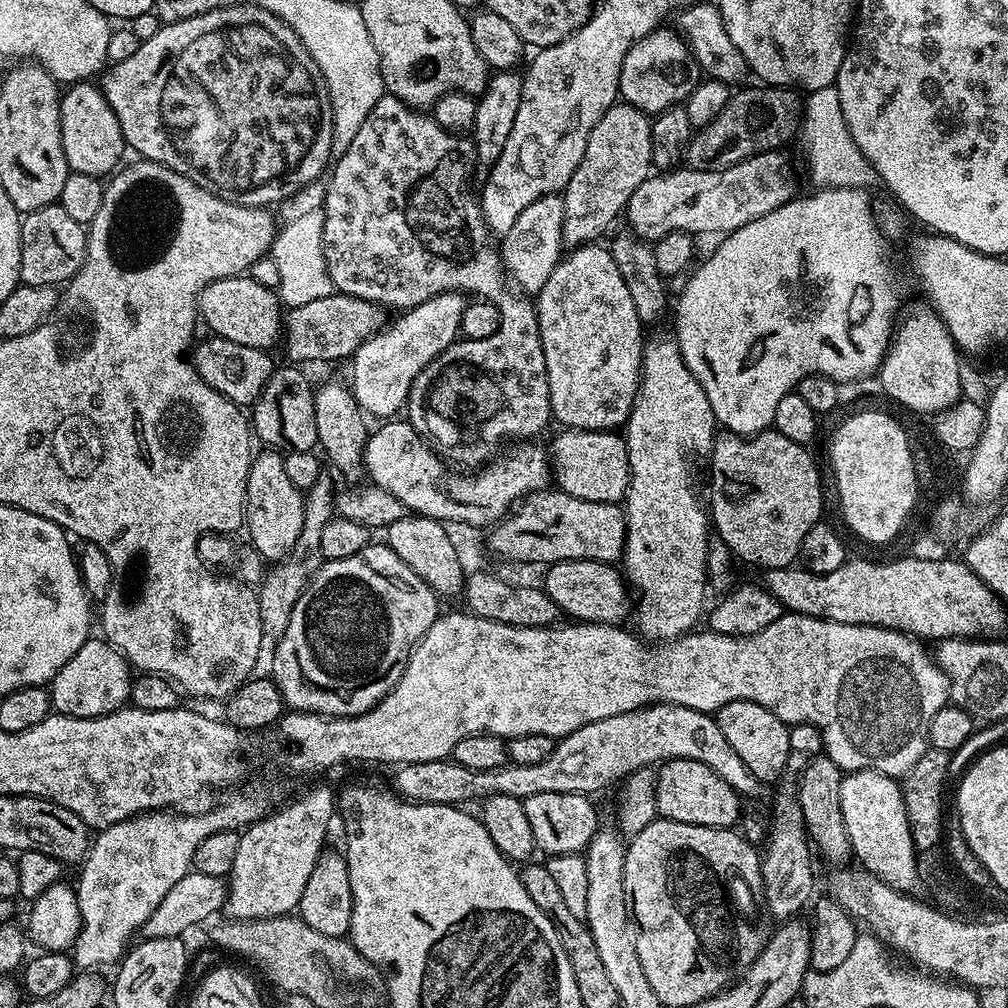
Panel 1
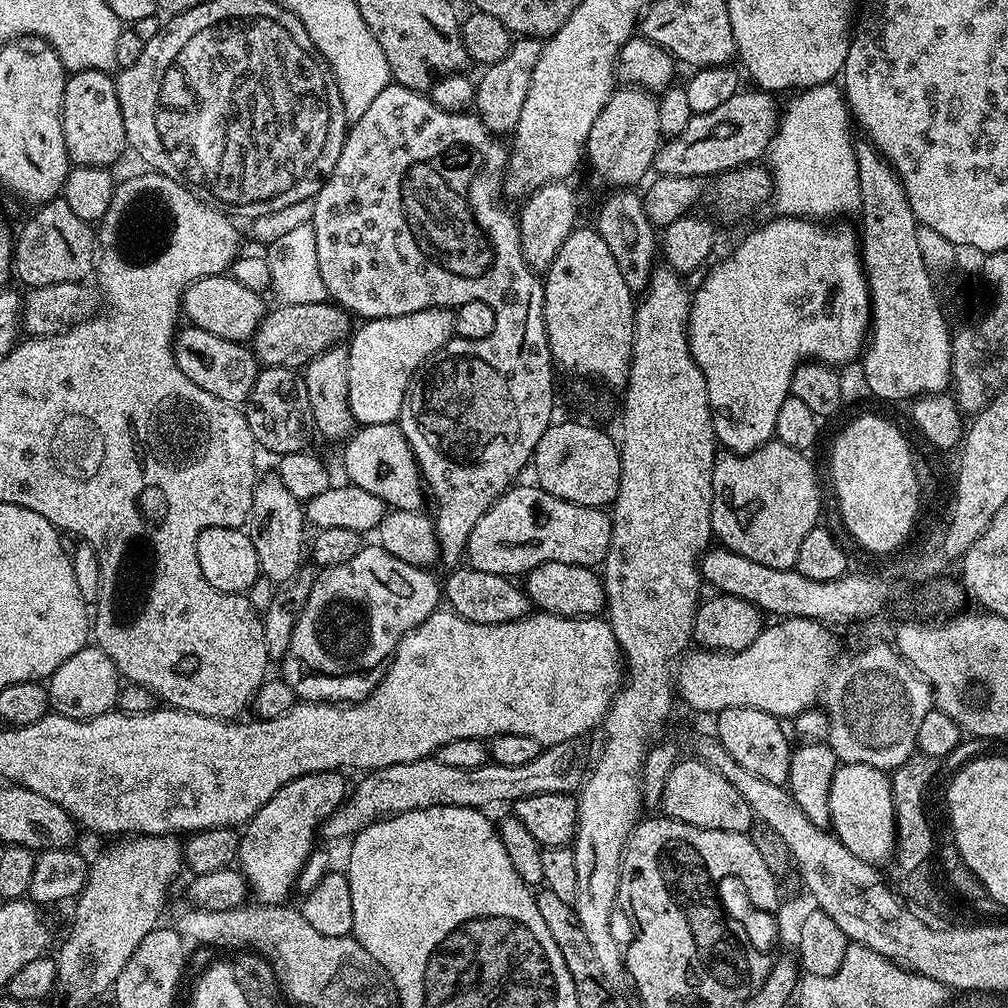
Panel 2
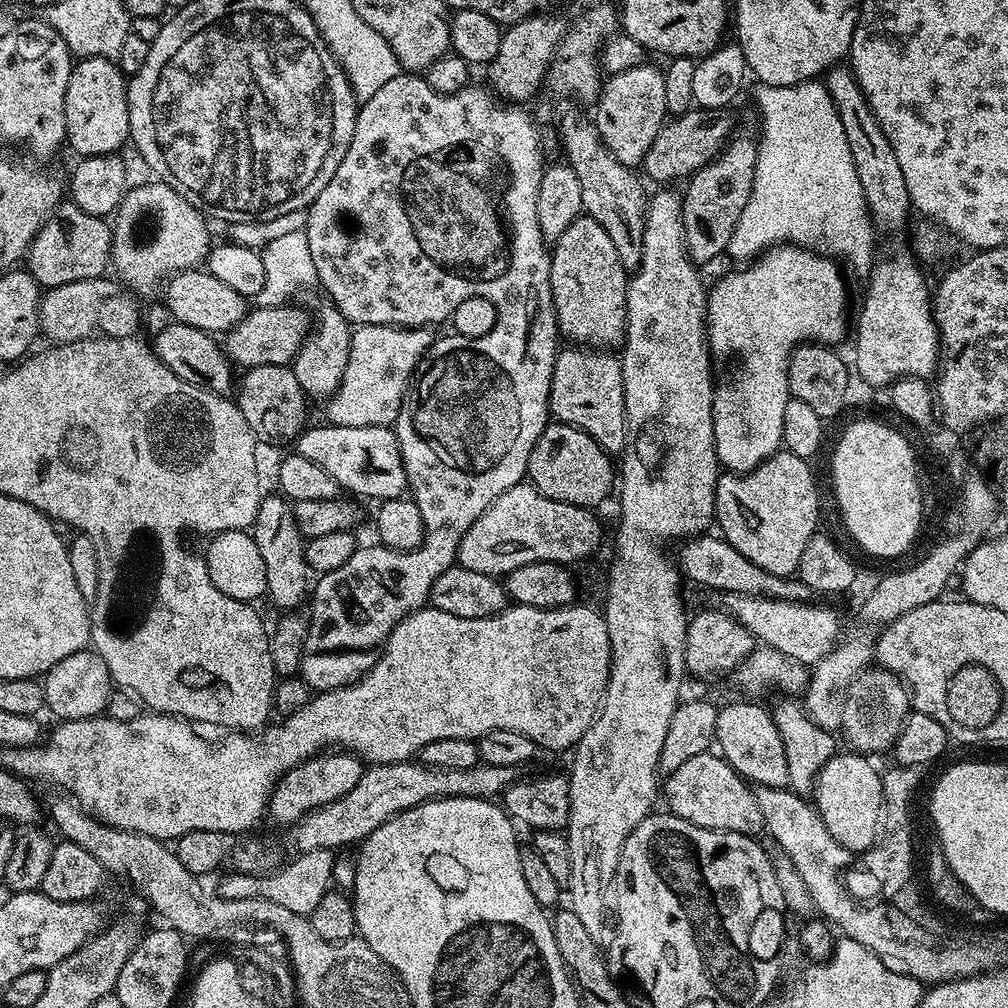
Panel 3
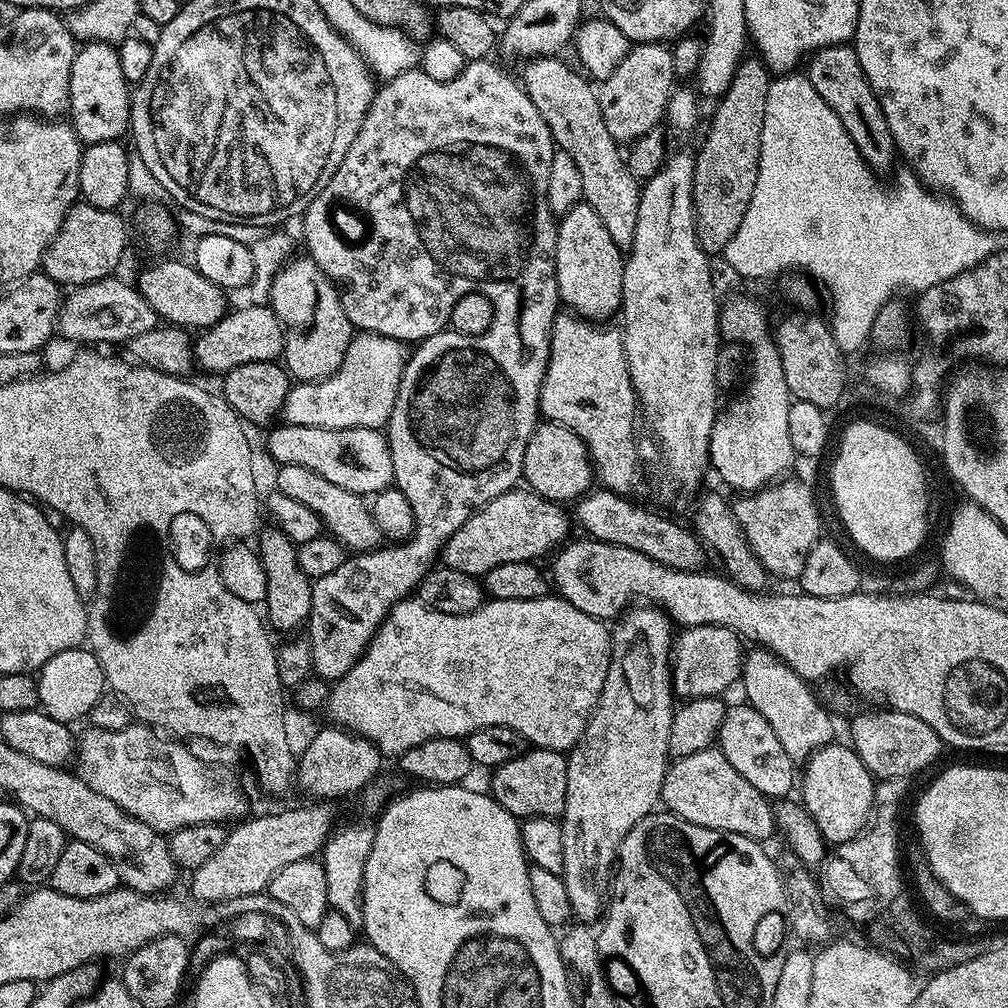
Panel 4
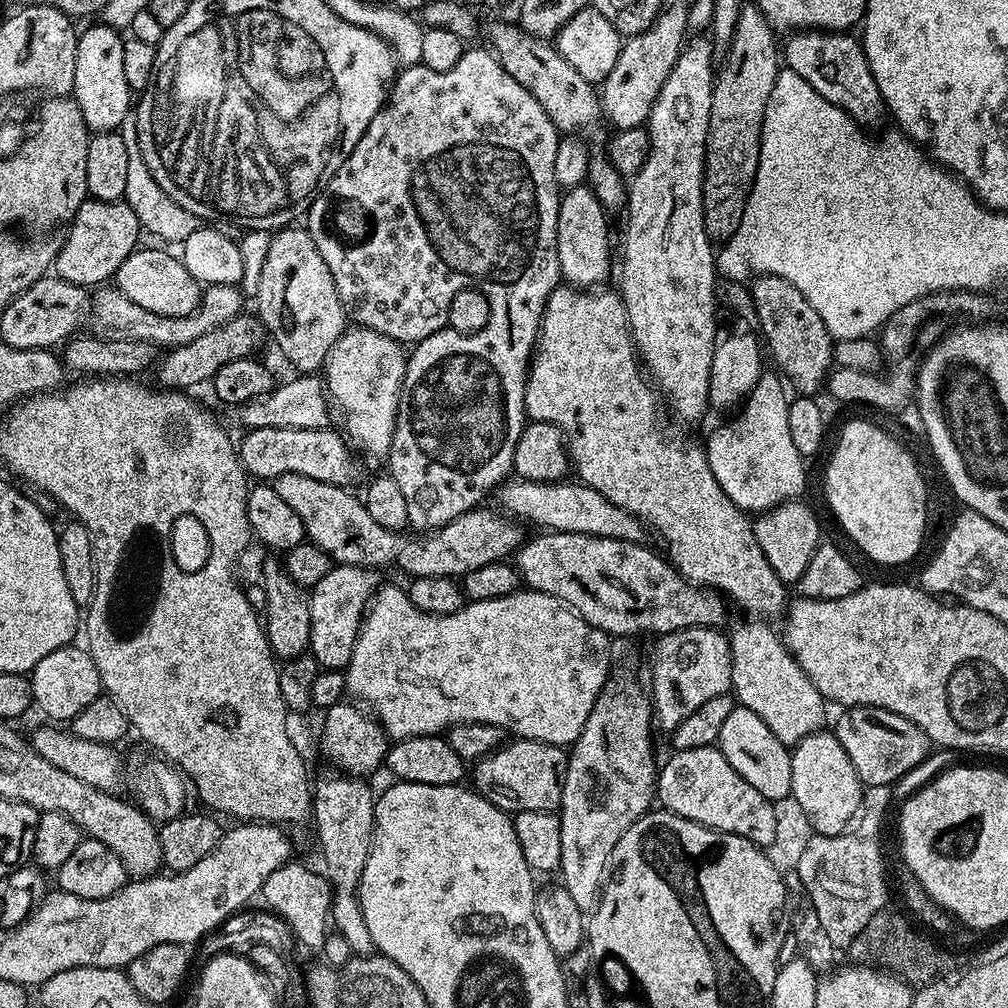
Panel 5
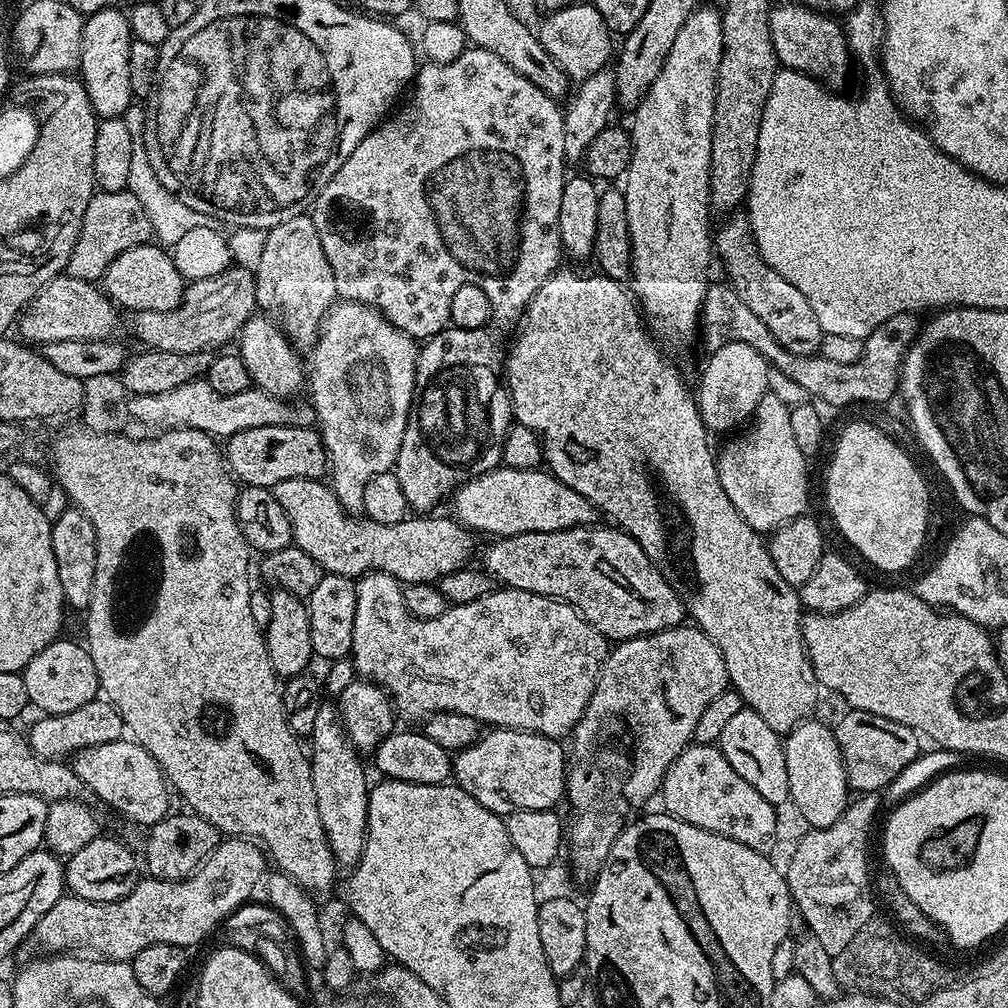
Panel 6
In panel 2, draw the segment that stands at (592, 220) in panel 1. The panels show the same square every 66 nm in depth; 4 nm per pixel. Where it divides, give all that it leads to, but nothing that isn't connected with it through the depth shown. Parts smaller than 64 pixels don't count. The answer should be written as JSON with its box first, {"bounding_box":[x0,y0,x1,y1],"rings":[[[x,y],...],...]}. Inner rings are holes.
{"bounding_box":[585,86,662,188],"rings":[[[620,86],[613,91],[610,102],[602,106],[602,113],[598,114],[597,121],[590,128],[585,144],[585,155],[590,158],[592,176],[608,188],[635,187],[648,172],[653,169],[653,158],[662,142],[662,133],[658,126],[657,97],[653,93],[633,86]]]}

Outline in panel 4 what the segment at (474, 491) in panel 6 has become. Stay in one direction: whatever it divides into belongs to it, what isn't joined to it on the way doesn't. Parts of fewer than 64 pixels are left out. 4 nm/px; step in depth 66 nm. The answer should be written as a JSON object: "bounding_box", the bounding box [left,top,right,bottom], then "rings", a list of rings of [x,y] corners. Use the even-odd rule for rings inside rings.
{"bounding_box":[574,490,706,572],"rings":[[[589,490],[585,496],[579,497],[575,501],[576,516],[574,512],[574,520],[580,523],[581,533],[587,534],[591,539],[601,540],[607,544],[617,544],[618,546],[626,546],[630,550],[638,550],[642,554],[646,554],[650,558],[654,558],[654,562],[658,562],[667,568],[673,568],[679,572],[698,572],[705,567],[704,556],[706,557],[706,549],[700,543],[700,537],[695,531],[683,528],[680,524],[675,524],[672,520],[667,520],[664,516],[659,516],[656,512],[647,512],[644,508],[639,508],[636,504],[631,504],[627,495],[619,492],[609,492],[607,490]]]}

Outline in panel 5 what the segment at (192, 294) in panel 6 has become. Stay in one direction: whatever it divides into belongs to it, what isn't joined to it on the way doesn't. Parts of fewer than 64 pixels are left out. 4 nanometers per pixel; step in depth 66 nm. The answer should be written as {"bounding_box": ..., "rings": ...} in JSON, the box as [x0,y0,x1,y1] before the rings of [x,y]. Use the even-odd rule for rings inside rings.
{"bounding_box":[90,284,246,350],"rings":[[[210,284],[203,289],[200,304],[189,316],[170,318],[166,314],[154,314],[154,310],[145,310],[142,306],[130,302],[115,286],[104,286],[92,296],[92,314],[90,328],[103,340],[129,340],[130,342],[150,342],[157,349],[171,350],[181,348],[194,338],[202,338],[210,330],[230,322],[241,315],[240,308],[246,303],[241,289],[235,284]]]}

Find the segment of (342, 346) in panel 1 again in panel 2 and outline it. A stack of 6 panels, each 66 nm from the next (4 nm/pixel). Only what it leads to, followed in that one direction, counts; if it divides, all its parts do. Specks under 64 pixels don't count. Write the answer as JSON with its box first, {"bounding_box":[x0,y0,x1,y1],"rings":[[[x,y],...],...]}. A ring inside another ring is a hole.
{"bounding_box":[250,302,350,370],"rings":[[[325,302],[322,304],[280,304],[276,309],[269,311],[264,320],[256,327],[250,341],[250,347],[257,361],[261,365],[269,368],[290,368],[300,370],[307,365],[318,354],[322,354],[328,348],[337,347],[341,342],[347,341],[350,336],[348,328],[349,313],[345,312],[339,304],[335,302]]]}

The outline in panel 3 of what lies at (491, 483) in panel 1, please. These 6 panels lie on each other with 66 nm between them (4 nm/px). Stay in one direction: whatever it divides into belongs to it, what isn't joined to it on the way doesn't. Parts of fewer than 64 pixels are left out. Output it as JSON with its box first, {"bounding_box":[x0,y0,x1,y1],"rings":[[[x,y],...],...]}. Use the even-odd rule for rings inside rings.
{"bounding_box":[294,423,408,502],"rings":[[[325,423],[324,428],[305,427],[299,438],[294,441],[294,452],[297,456],[310,458],[317,466],[322,466],[330,478],[334,478],[345,493],[356,496],[369,496],[373,502],[398,500],[408,492],[408,479],[404,473],[402,454],[398,446],[395,431],[388,426],[342,426]]]}

